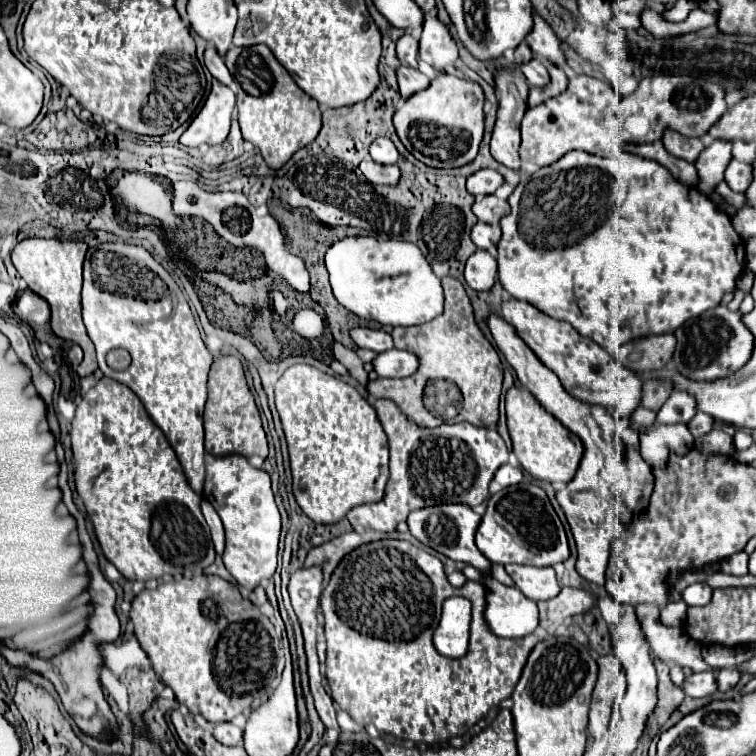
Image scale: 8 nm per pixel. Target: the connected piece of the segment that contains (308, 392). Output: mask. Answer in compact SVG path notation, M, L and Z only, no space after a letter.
M292 365L276 383L276 409L288 441L294 497L314 523L338 523L352 507L382 499L388 481L388 435L376 409L352 385L312 365Z

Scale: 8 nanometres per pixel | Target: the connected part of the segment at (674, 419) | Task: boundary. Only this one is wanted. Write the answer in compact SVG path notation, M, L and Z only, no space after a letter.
M672 391L658 411L658 423L688 423L698 413L698 403L688 391Z

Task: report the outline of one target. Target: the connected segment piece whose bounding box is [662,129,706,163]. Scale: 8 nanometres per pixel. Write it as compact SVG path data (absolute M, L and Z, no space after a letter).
M666 129L664 135L662 135L662 141L664 141L664 147L670 149L670 151L676 151L674 155L680 157L680 159L686 159L690 163L696 161L696 157L702 153L702 149L706 147L704 141L700 137L682 137L678 135L676 131L672 129Z

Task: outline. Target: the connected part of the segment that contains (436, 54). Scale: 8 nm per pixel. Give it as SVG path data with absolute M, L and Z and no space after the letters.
M426 17L420 37L420 59L432 65L436 71L448 71L456 65L458 47L450 37L444 23L434 17Z

